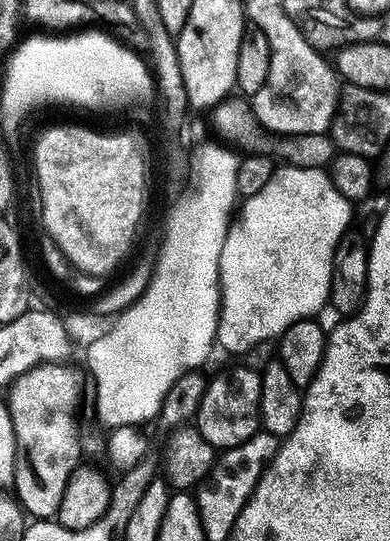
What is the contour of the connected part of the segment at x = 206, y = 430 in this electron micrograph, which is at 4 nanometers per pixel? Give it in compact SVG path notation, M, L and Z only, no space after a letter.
M237 366L218 378L210 377L195 417L197 431L203 440L224 452L250 440L261 430L261 376L255 369Z

